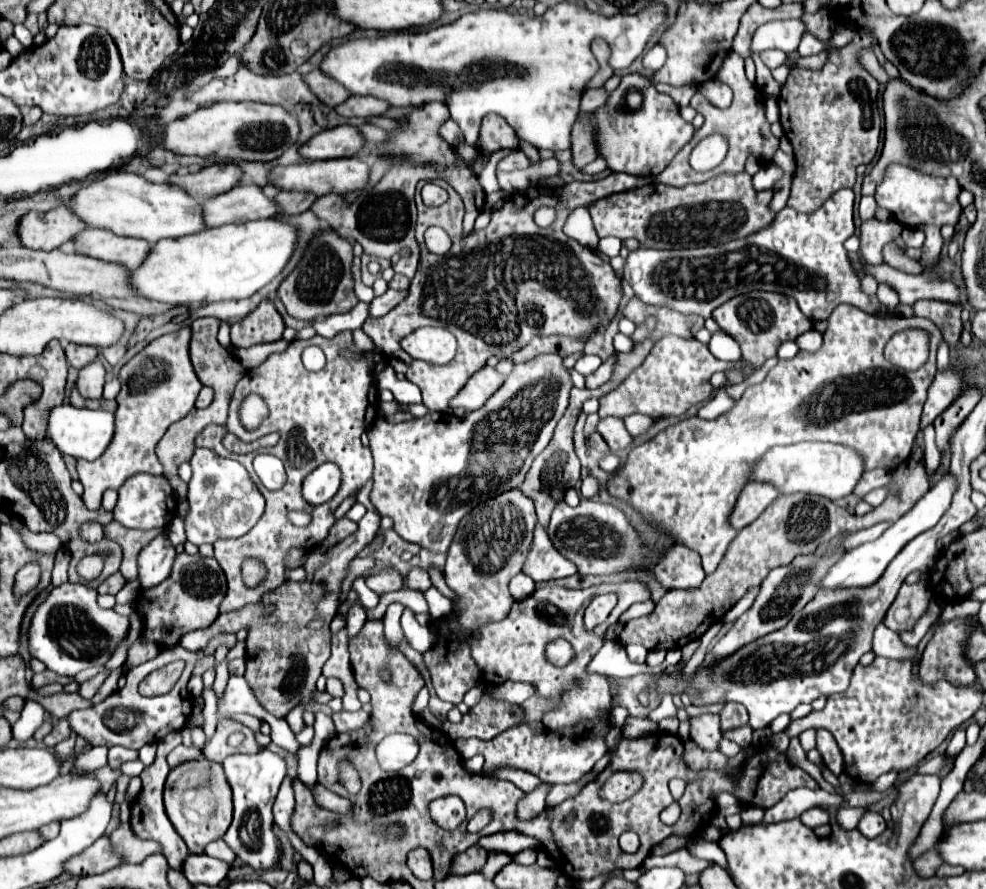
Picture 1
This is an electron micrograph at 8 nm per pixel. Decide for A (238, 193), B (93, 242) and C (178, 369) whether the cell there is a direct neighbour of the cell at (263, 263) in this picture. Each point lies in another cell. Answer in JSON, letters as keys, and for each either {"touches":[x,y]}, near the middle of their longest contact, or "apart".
{"A":{"touches":[245,220]},"B":{"touches":[145,260]},"C":"apart"}

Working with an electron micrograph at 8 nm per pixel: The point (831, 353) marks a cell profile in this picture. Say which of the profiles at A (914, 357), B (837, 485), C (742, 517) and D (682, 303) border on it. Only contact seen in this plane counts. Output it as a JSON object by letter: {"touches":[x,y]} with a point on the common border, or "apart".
{"A":{"touches":[902,331]},"B":{"touches":[811,441]},"C":{"touches":[734,506]},"D":{"touches":[863,311]}}

